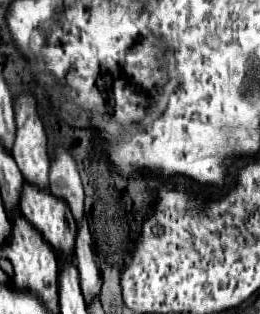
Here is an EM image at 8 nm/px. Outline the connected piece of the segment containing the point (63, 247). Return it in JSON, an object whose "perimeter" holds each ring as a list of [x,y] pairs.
{"perimeter":[[[26,184],[20,210],[22,216],[34,224],[34,230],[46,238],[58,260],[70,260],[74,256],[78,228],[70,210],[66,210],[66,204],[60,198]]]}

